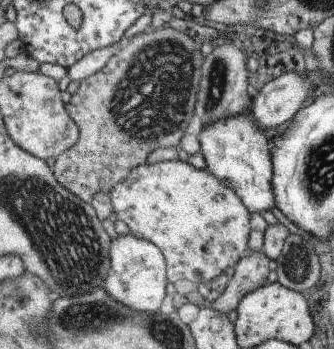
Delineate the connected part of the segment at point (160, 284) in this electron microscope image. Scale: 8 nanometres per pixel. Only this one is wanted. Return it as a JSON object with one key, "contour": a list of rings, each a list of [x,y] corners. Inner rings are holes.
{"contour":[[[131,232],[125,236],[117,235],[111,246],[111,265],[111,274],[105,282],[107,292],[127,308],[133,308],[137,312],[159,313],[167,296],[167,284],[170,283],[167,278],[166,256],[161,248],[151,240],[139,238]]]}

